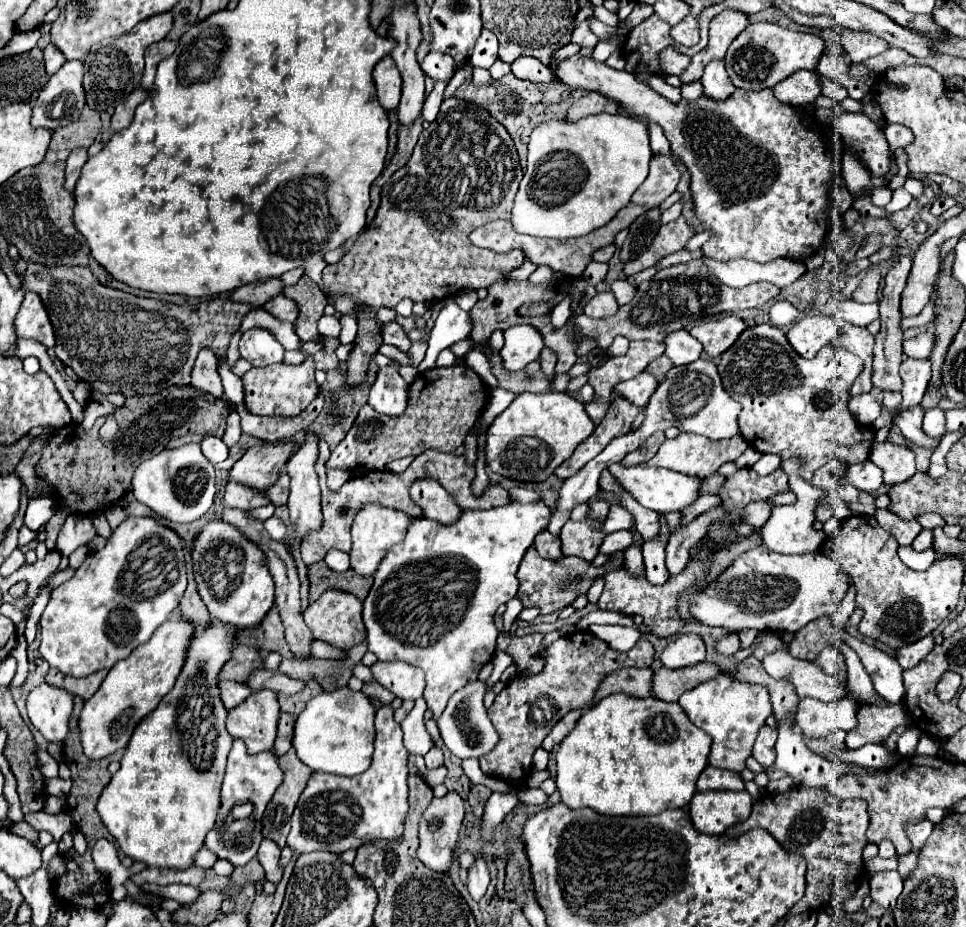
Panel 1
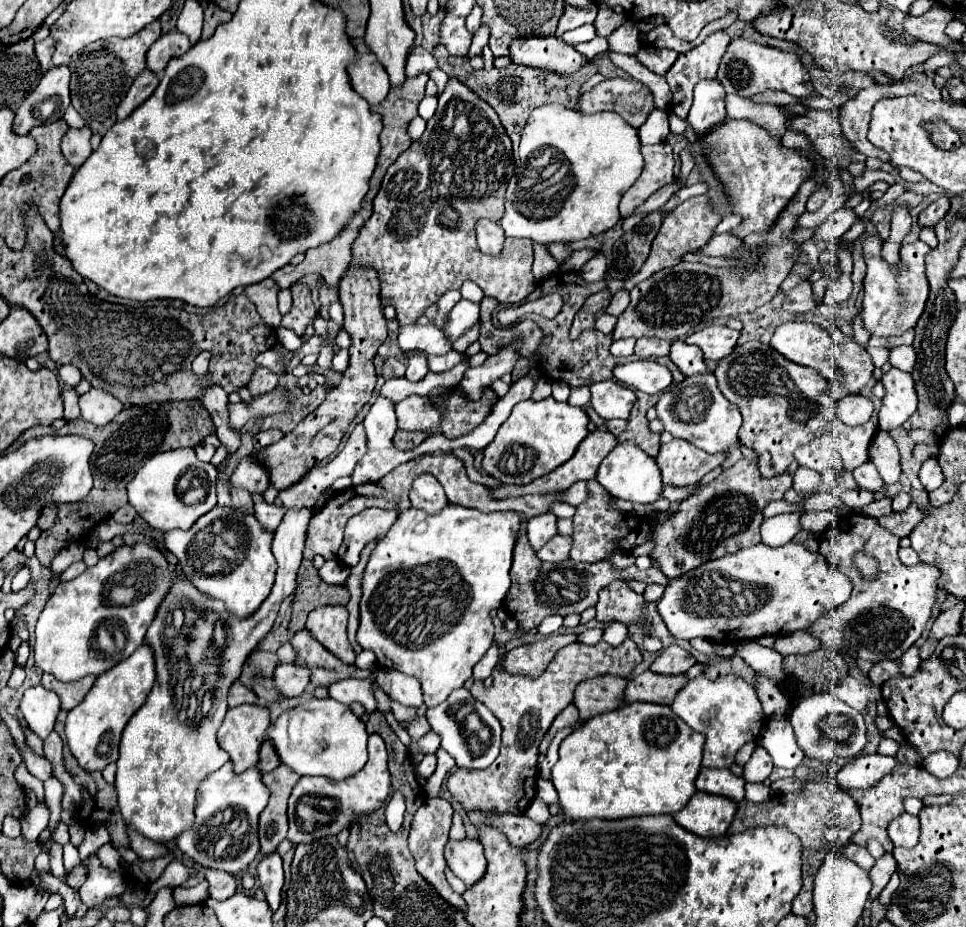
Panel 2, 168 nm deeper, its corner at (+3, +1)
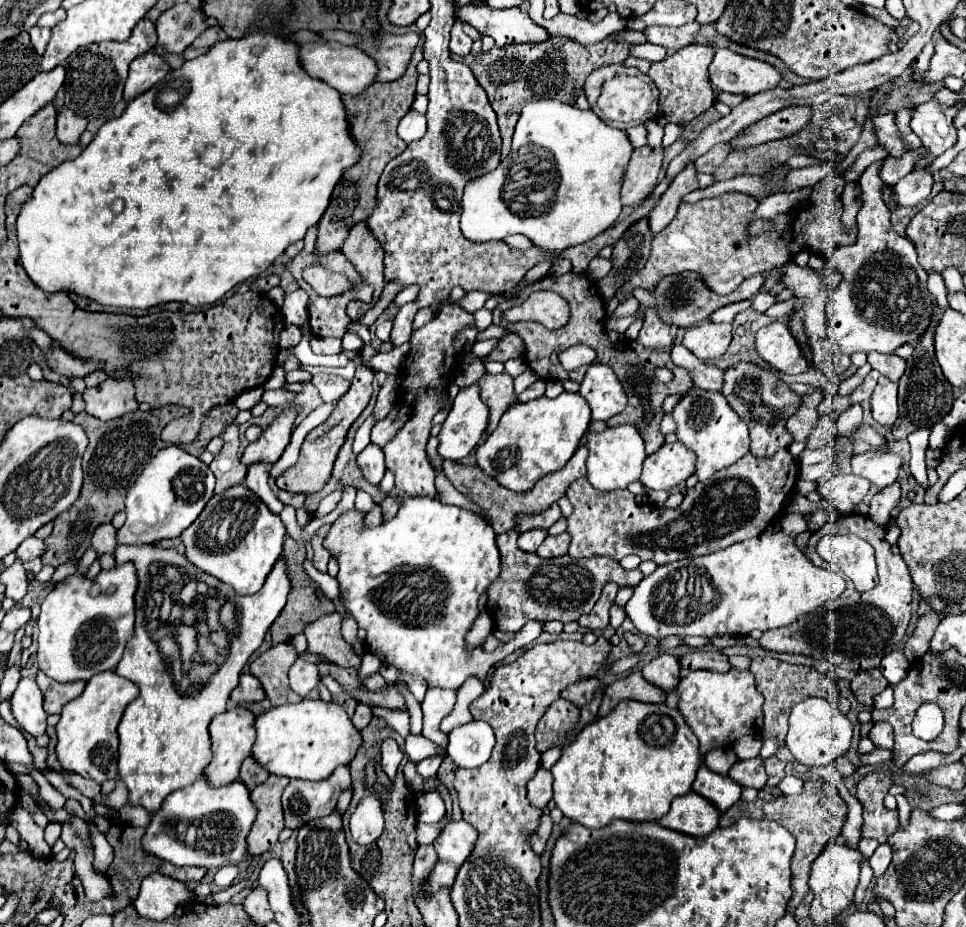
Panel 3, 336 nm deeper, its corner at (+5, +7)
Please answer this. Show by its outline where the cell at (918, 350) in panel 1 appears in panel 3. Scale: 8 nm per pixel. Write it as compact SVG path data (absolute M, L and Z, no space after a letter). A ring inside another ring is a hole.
M870 353L868 363L872 369L876 369L880 375L888 377L894 383L900 381L906 367L906 361L900 359L898 355L880 355L880 353Z

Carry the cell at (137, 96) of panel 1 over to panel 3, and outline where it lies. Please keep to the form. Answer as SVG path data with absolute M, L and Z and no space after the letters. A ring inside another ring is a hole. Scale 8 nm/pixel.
M148 51L142 57L136 57L130 63L128 81L124 87L124 99L132 101L134 97L152 89L158 81L162 81L162 77L166 77L168 71L170 71L170 65L162 59L162 55L154 51Z

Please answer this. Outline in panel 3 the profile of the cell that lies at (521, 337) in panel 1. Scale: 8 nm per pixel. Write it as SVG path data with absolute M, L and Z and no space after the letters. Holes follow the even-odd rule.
M474 383L462 389L454 399L454 407L438 433L438 455L444 461L460 461L468 457L480 443L488 425L488 409L478 393L478 385Z

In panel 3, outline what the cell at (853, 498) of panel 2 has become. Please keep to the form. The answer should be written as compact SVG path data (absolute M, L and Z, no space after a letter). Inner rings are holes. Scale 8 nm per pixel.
M850 473L850 475L836 475L832 481L822 483L822 487L818 487L818 493L826 497L840 513L846 515L852 513L852 509L864 499L868 489L870 483Z

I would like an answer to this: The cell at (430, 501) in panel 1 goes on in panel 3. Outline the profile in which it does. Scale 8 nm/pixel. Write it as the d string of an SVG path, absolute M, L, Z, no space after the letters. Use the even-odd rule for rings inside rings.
M446 305L436 311L434 319L412 333L410 351L400 369L400 383L398 383L398 399L406 403L412 411L408 421L402 429L382 447L386 469L396 475L396 489L404 491L406 495L414 497L436 497L434 487L434 469L426 457L426 443L432 429L432 417L440 411L440 397L448 393L450 379L458 371L458 353L454 349L456 335L474 325L474 315L466 313L456 305ZM410 375L410 377L406 377Z

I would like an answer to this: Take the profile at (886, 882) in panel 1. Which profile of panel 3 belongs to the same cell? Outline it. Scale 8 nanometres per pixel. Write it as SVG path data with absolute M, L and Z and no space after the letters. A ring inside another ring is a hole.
M884 843L870 857L870 867L874 871L874 877L880 877L886 871L886 867L890 865L890 861L892 861L892 849L888 843Z

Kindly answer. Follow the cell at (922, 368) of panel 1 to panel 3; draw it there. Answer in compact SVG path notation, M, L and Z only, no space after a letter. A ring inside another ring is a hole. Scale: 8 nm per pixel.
M880 377L874 393L870 395L870 409L876 423L886 427L894 425L898 417L898 383Z

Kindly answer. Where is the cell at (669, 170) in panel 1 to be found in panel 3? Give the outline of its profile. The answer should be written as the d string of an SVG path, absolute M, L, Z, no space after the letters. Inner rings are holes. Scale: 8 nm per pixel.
M654 119L646 121L644 127L648 131L648 143L642 149L632 151L622 183L622 203L632 209L638 207L658 183L664 157L664 149L660 145L664 129Z

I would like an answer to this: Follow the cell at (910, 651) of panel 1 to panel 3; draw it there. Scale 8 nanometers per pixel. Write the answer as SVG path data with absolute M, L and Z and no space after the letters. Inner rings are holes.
M868 669L868 671L860 671L852 683L850 689L854 693L854 697L858 699L858 703L874 707L874 697L878 693L882 693L886 689L888 681L882 677L880 669Z

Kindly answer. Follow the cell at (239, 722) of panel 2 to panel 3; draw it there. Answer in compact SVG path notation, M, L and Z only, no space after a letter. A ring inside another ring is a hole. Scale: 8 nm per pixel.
M232 707L226 713L216 715L210 723L210 739L212 739L212 761L204 769L204 777L208 779L210 785L222 787L222 785L228 785L230 781L238 779L240 765L250 755L250 749L252 749L254 739L256 739L254 715L242 707Z

